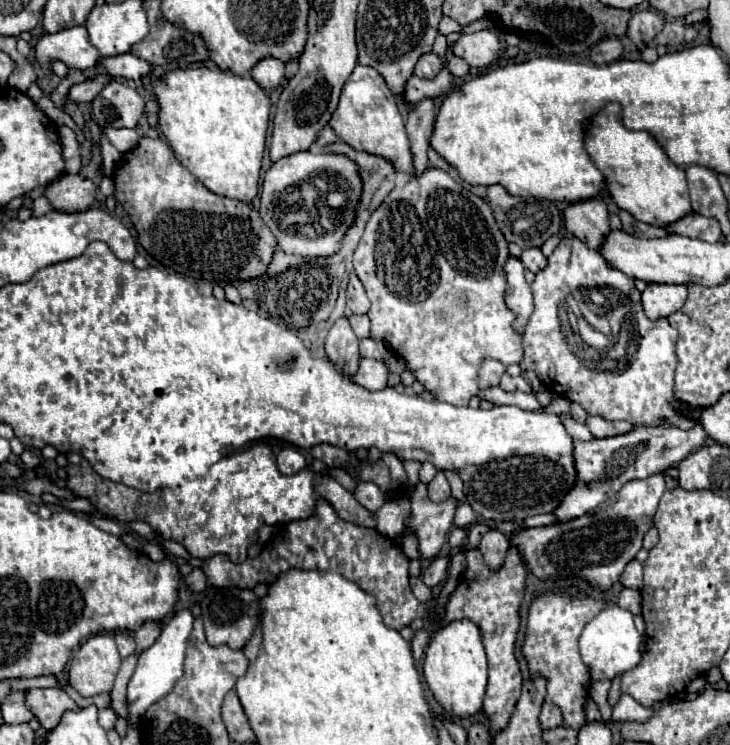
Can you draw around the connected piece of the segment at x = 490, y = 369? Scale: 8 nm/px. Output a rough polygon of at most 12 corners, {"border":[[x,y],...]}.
{"border":[[487,359],[479,371],[479,389],[495,387],[505,365]]}

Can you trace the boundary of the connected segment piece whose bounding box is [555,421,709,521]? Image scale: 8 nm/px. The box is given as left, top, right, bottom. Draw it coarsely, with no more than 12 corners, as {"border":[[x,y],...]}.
{"border":[[635,427],[575,441],[577,483],[559,521],[595,509],[633,479],[707,443],[689,431]]}

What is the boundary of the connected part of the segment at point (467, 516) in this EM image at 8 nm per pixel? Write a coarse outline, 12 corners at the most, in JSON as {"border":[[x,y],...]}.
{"border":[[469,503],[457,507],[455,527],[465,527],[477,521],[477,513]]}

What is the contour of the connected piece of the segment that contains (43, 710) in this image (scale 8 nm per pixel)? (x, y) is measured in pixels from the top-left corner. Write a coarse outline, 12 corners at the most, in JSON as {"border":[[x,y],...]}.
{"border":[[59,687],[27,689],[25,703],[45,729],[79,709]]}

